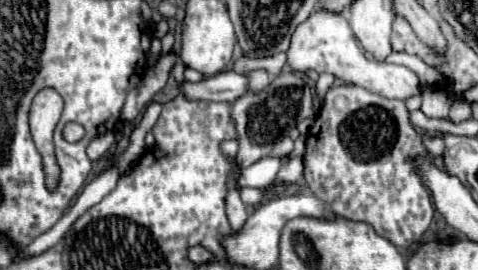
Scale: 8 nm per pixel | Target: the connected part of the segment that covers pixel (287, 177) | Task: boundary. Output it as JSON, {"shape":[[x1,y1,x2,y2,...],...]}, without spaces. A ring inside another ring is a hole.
{"shape":[[295,157,287,163,281,165,279,169,279,175,277,175,277,181,283,181,283,183,297,183,297,181,303,181,303,159,301,157]]}

